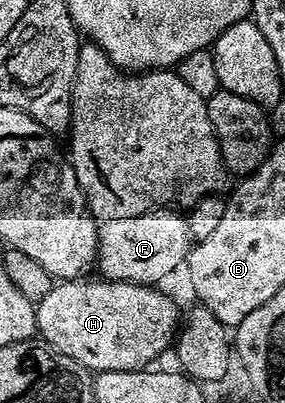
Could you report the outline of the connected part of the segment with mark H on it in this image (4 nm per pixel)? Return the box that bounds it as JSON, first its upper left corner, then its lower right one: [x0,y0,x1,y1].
[36,277,180,373]

